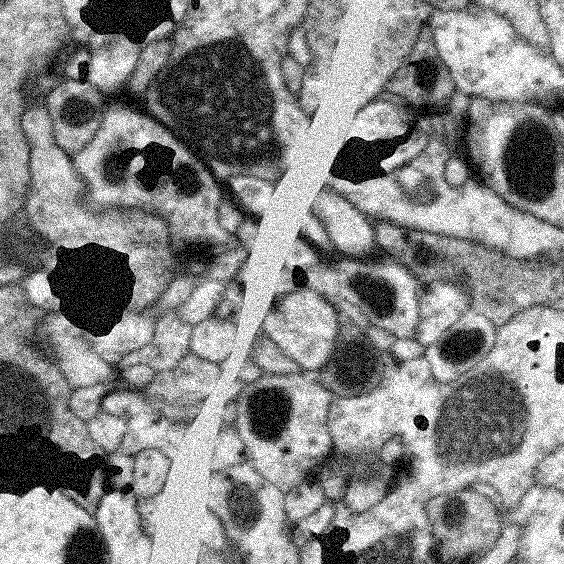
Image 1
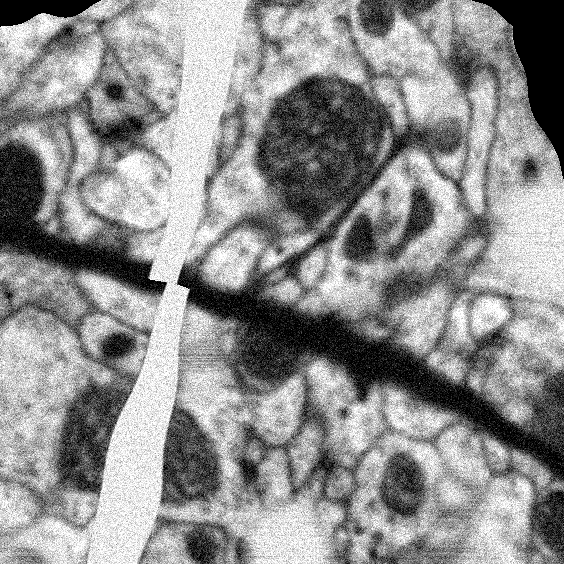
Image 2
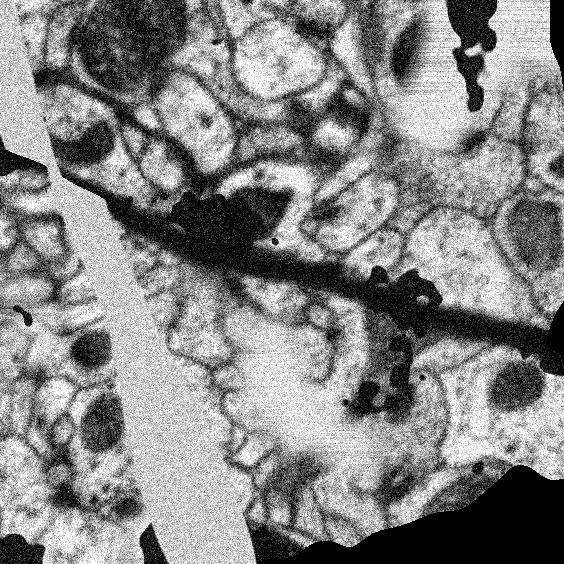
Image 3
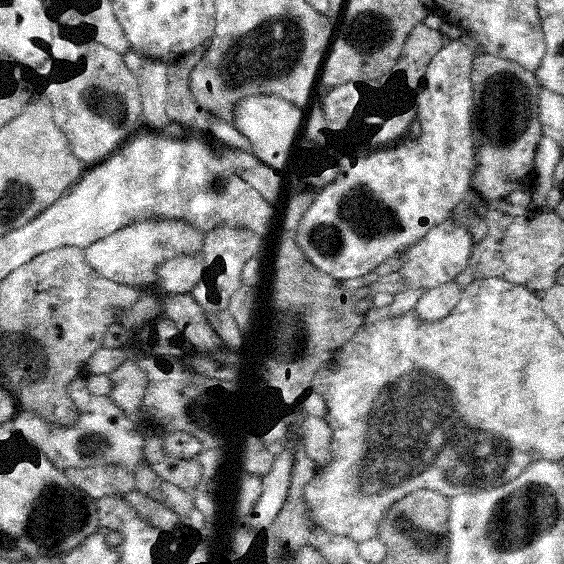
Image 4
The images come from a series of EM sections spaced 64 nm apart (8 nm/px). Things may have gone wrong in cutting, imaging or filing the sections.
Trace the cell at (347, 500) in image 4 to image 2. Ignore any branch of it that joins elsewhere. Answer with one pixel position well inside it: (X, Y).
(83, 440)

